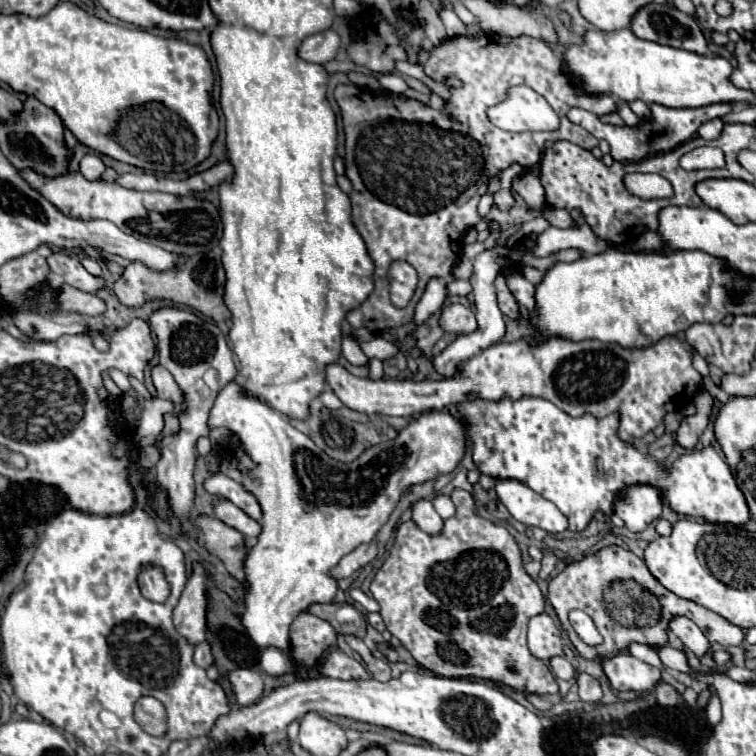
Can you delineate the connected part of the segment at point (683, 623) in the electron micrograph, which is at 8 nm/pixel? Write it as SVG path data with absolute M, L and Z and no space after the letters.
M671 617L669 621L669 629L681 639L681 643L691 649L697 657L703 657L709 651L709 641L707 637L701 633L701 629L687 617Z

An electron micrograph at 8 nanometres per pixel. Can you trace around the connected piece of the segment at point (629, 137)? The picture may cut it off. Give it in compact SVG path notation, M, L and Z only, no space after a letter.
M651 105L651 119L639 121L639 125L635 125L635 127L629 127L629 125L617 127L617 125L601 123L595 113L577 109L577 107L569 109L567 117L575 125L581 125L583 129L587 129L597 139L605 139L611 145L611 157L615 161L641 161L647 155L657 155L657 153L675 149L677 145L691 139L691 135L699 129L699 125L703 125L705 121L723 117L725 113L729 113L729 109L733 109L733 105L707 105L701 109L669 109L663 105Z

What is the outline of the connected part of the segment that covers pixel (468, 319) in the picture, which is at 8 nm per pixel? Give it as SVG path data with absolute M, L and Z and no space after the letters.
M445 303L441 309L441 317L439 317L439 325L443 331L447 333L471 333L477 329L477 321L475 321L475 313L463 305L457 303Z

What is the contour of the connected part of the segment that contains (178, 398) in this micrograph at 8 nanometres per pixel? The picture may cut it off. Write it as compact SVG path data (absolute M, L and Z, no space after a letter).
M161 365L153 367L153 385L155 385L161 399L169 399L177 405L185 403L185 395L181 391L181 387L177 385L173 375L165 367L161 367Z

